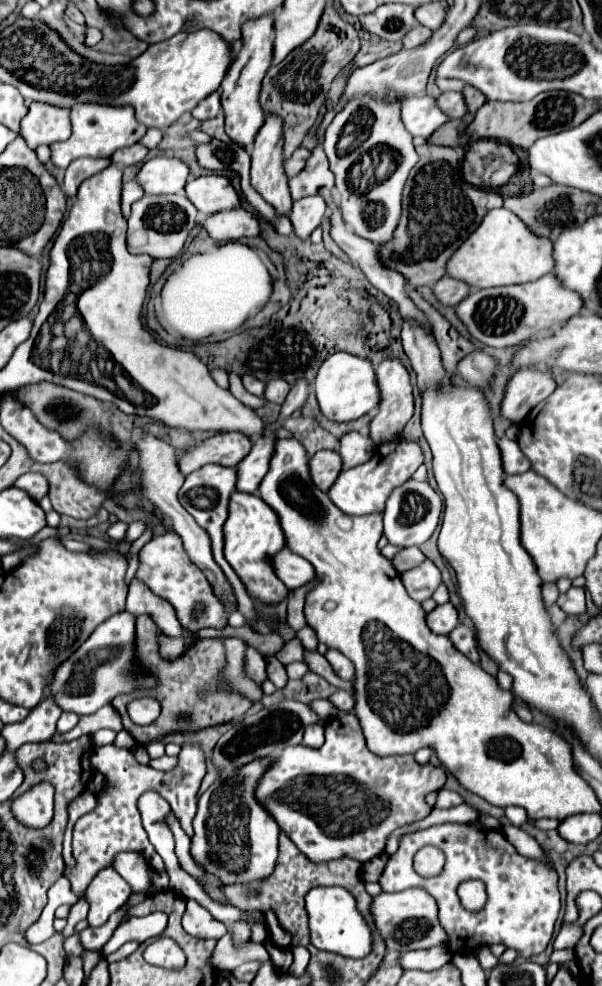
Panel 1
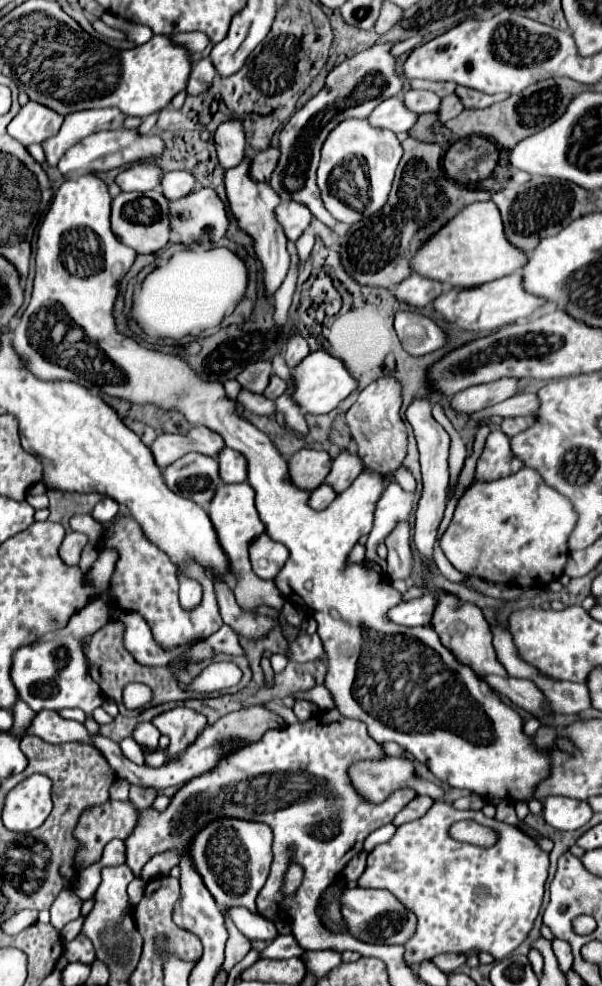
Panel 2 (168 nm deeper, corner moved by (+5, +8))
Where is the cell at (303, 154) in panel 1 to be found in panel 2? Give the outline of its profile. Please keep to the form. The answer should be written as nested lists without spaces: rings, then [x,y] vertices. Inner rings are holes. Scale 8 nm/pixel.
[[[269,147],[269,149],[265,149],[265,151],[255,153],[253,163],[251,163],[251,177],[253,177],[255,181],[269,181],[271,173],[273,173],[277,161],[279,161],[279,155],[281,155],[281,153],[279,153],[279,149],[275,149],[275,147]]]

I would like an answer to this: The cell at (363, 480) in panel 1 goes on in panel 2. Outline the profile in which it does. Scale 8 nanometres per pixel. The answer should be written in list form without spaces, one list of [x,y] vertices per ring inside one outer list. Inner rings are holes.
[[[319,485],[313,493],[311,493],[311,499],[309,499],[309,505],[315,507],[315,509],[325,509],[333,499],[337,499],[337,491],[331,487],[331,485]]]

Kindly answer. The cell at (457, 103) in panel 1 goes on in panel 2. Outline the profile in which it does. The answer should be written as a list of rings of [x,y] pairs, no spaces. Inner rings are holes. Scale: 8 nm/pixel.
[[[405,91],[403,101],[407,109],[413,109],[415,113],[427,113],[439,109],[441,97],[435,95],[433,91]]]

